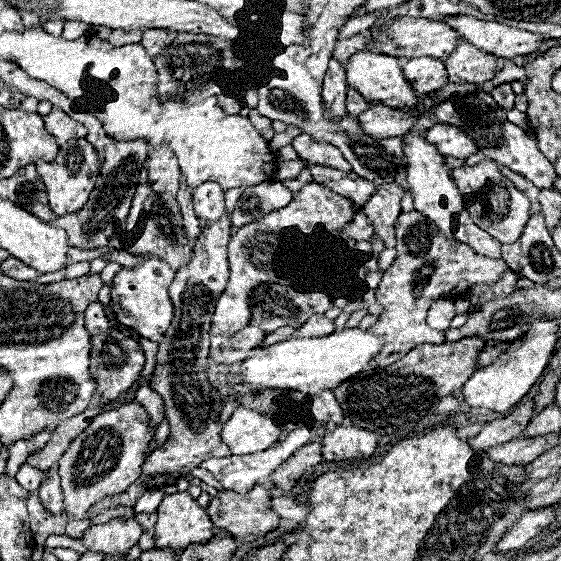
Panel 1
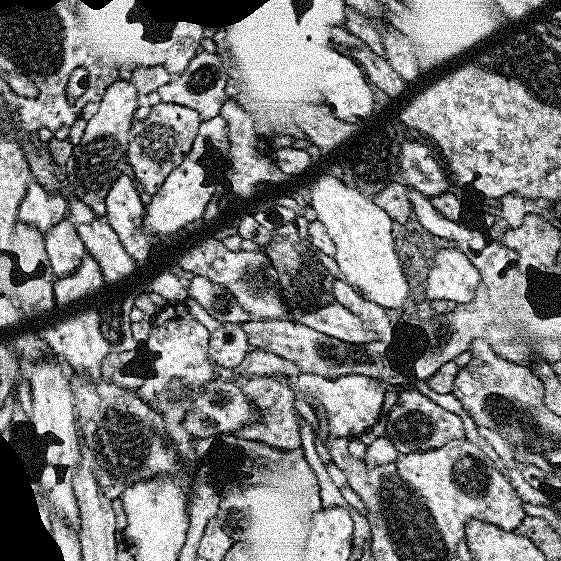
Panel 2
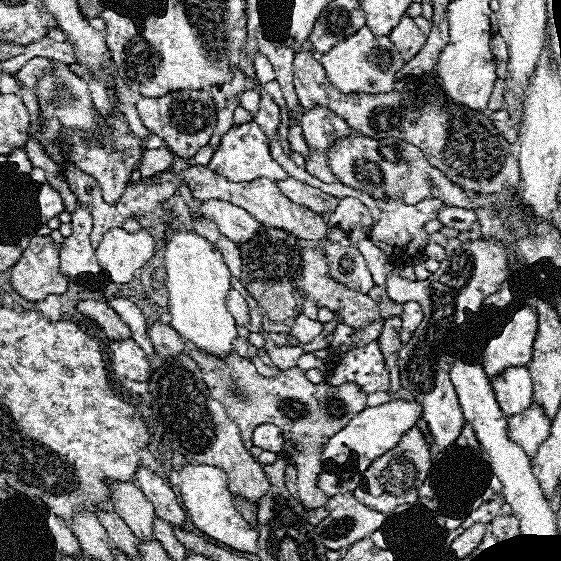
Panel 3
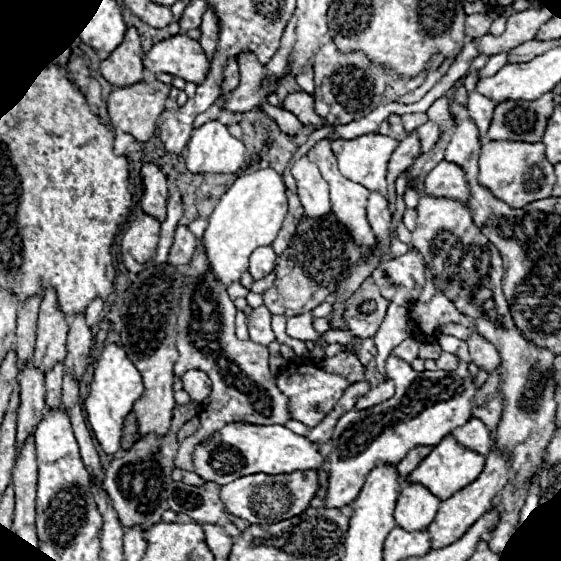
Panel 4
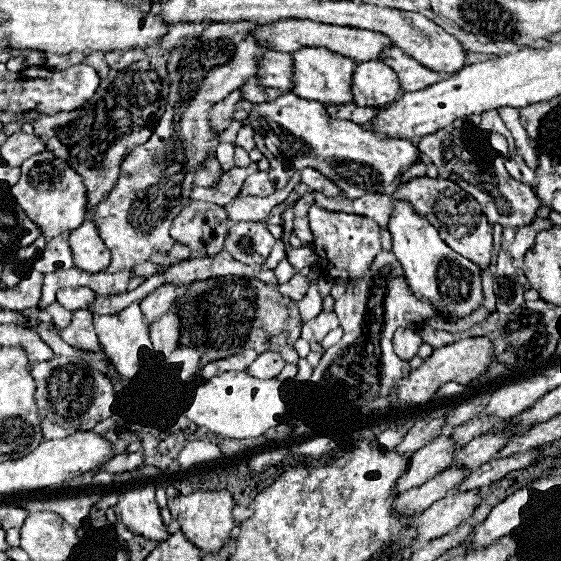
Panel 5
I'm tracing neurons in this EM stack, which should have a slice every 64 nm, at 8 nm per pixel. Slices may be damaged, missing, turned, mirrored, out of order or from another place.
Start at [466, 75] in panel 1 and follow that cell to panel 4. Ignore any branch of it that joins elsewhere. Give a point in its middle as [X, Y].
[400, 544]

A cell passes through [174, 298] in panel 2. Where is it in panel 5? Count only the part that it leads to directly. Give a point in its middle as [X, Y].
[294, 134]

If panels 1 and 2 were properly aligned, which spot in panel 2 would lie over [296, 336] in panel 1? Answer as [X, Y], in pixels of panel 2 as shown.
[333, 251]

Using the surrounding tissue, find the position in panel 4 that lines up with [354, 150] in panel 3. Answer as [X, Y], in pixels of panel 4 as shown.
[451, 226]

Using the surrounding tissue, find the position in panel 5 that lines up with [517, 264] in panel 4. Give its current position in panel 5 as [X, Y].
[122, 141]

